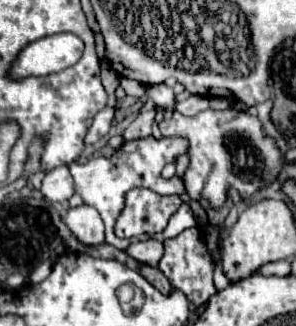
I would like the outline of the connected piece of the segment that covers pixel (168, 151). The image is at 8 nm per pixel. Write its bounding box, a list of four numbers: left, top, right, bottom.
[71,136,189,248]

